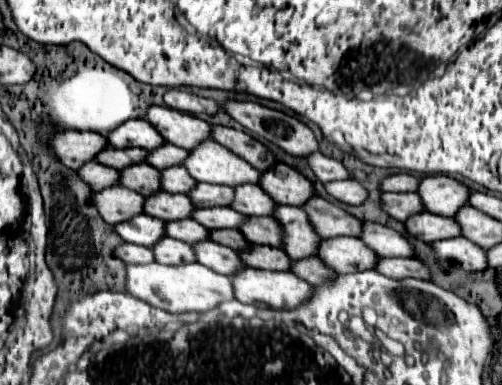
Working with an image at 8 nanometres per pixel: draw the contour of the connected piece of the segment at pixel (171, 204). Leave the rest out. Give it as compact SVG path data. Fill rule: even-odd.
M158 192L150 198L146 198L144 212L148 216L160 218L164 222L174 222L174 220L184 220L190 218L196 206L192 204L190 196L186 194L170 194L170 192Z

